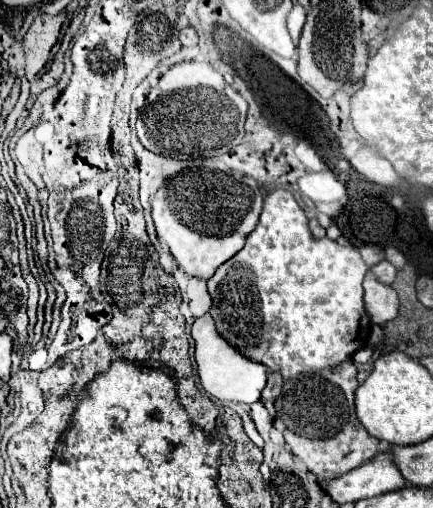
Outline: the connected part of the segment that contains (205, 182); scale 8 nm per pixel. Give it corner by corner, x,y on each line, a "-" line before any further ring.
197,164
195,174
191,174
189,166
165,182
151,198
151,218
157,238
169,246
179,268
189,276
209,280
221,264
245,246
247,236
255,230
263,210
261,186
253,178
235,178
229,172
217,172

